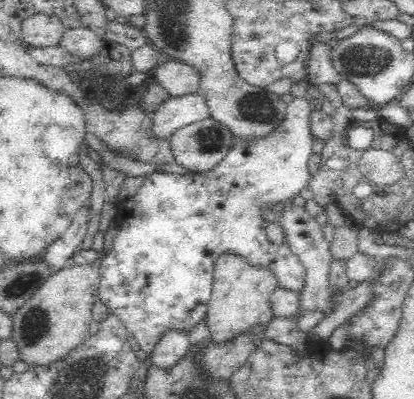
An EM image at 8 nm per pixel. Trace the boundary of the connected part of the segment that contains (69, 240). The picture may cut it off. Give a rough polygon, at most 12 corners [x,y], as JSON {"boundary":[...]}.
{"boundary":[[88,206],[41,258],[51,273],[70,266],[88,232]]}

